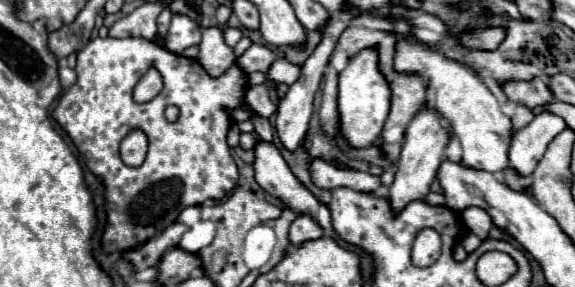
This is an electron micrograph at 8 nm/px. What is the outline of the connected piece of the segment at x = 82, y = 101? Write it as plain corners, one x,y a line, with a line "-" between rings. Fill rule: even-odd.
97,37
77,53
75,71
77,71
77,83
61,95
61,99
53,111
53,117
67,131
67,135
75,143
77,151
85,159
91,173
95,173
97,177
103,177
105,201
113,203
119,211
129,211
131,203
133,203
133,213
111,213
111,215
115,215
115,219
109,219
113,223
111,223
111,227
105,227
103,239
107,239
109,243
101,245
103,253
129,251
129,249
143,245
153,235
161,233
171,223
175,223
179,213
185,207
201,205
207,199
223,199
237,185
239,171
237,171
237,165
229,153
227,133
229,133
229,127
233,123
229,111
245,107
245,93
249,89
249,79
239,65
231,65
219,77
211,77
201,67
201,63
197,59
187,59
183,55
175,55
171,51
165,51
165,47
155,45
155,41
141,39
141,37
129,37
129,39
107,37
103,41
101,37
-
151,65
155,65
159,69
159,73
163,75
165,87
153,101
139,105
133,101
131,93
133,93
133,87
139,81
139,77
-
167,105
177,105
181,109
181,115
175,123
169,123
163,115
-
133,129
143,129
149,137
147,159
137,169
127,167
119,157
119,143

